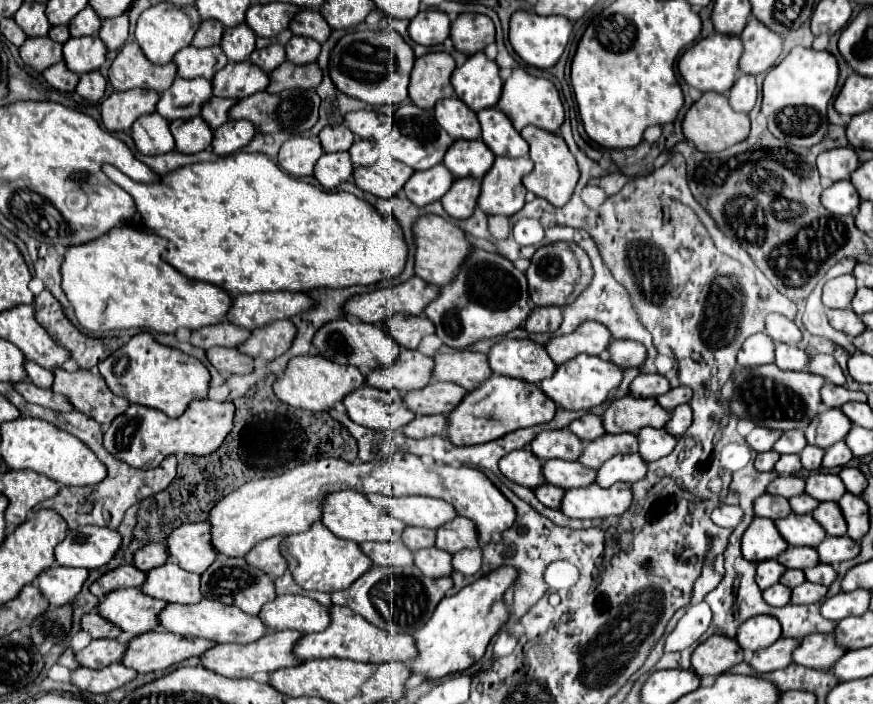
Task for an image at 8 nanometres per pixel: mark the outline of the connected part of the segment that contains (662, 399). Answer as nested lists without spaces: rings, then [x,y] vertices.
[[[676,387],[676,389],[670,389],[666,395],[660,395],[656,397],[656,401],[666,409],[666,411],[672,411],[674,407],[682,405],[682,403],[688,403],[692,399],[692,389],[690,387]]]

